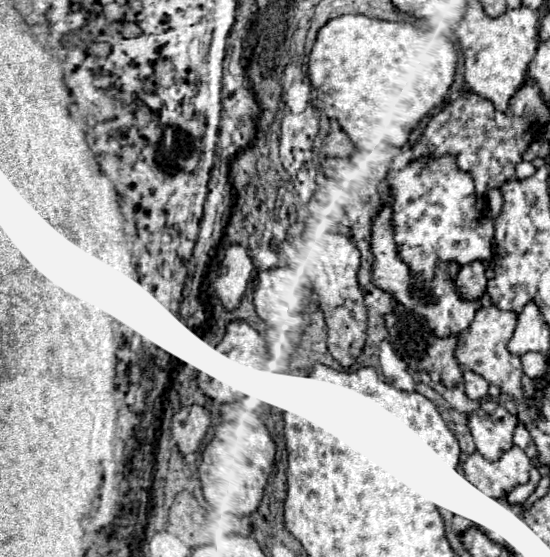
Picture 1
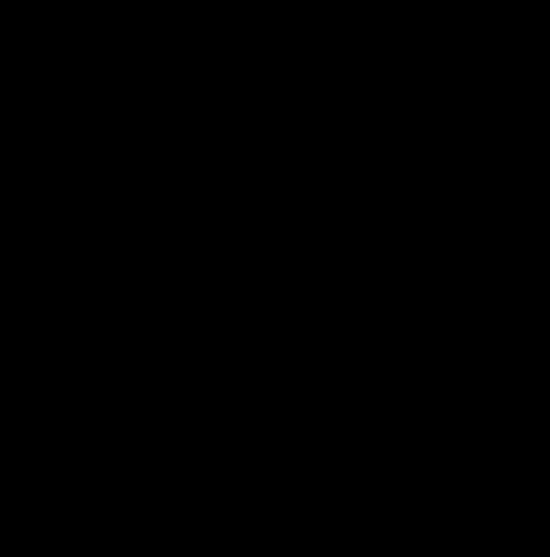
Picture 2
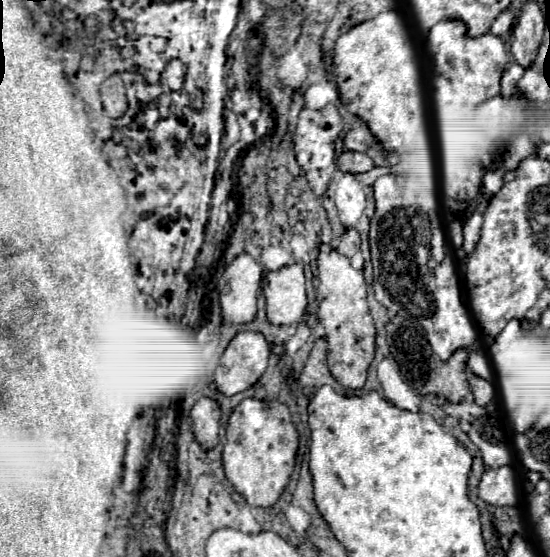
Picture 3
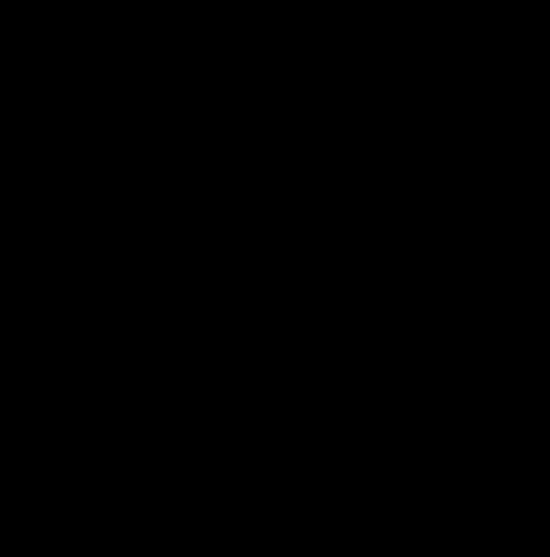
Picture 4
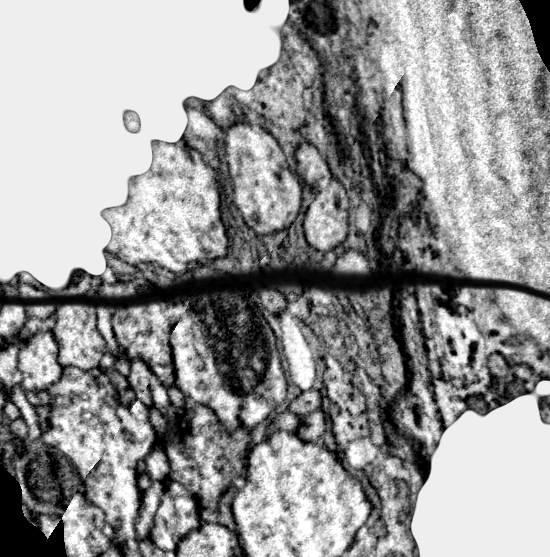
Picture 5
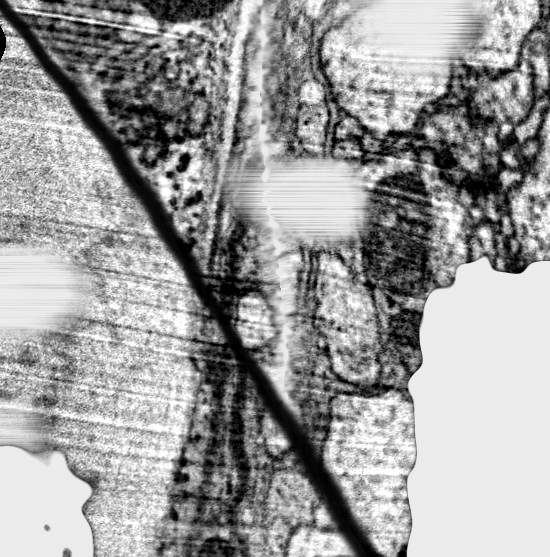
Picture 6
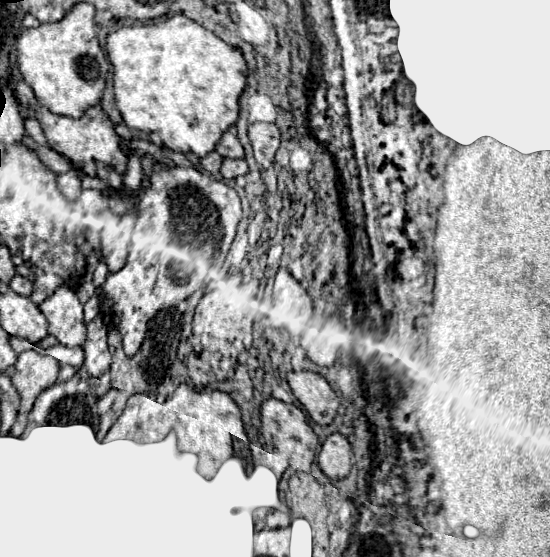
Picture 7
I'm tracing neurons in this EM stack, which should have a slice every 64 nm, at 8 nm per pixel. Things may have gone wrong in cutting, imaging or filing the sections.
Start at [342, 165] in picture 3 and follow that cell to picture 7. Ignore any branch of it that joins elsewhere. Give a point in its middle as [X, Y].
[232, 168]

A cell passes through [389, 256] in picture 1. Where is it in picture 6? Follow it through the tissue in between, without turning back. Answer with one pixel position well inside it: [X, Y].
[412, 221]

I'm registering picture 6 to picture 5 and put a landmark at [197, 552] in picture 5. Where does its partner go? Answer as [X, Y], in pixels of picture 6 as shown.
[497, 50]

